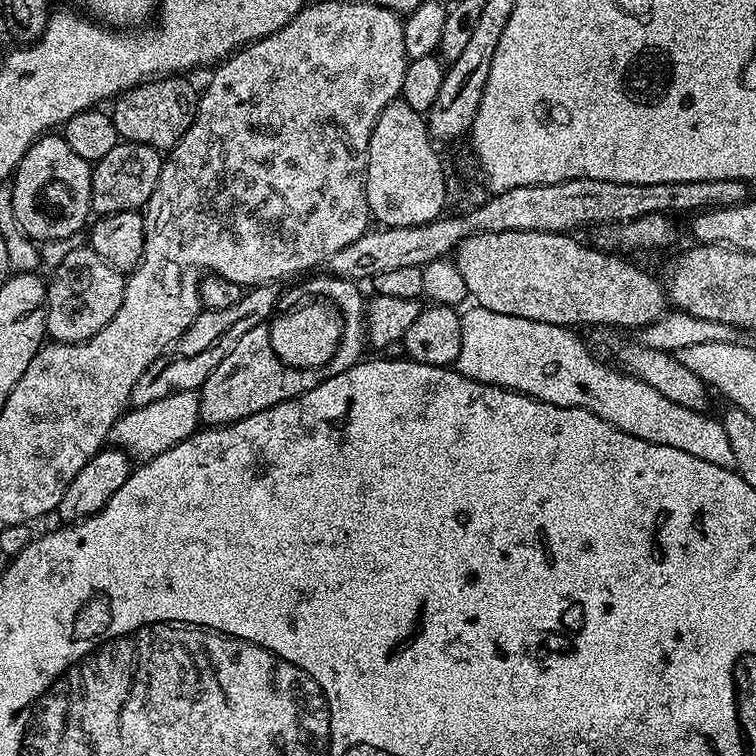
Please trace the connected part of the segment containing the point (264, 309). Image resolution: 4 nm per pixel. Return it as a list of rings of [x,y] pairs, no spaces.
[[[261,284],[251,287],[245,294],[246,302],[260,302],[258,312],[247,315],[232,325],[232,328],[224,334],[218,343],[210,348],[194,354],[192,356],[176,356],[170,361],[156,376],[151,371],[142,374],[138,382],[134,384],[134,390],[131,391],[130,402],[133,407],[141,408],[156,402],[159,398],[169,396],[171,393],[199,391],[206,378],[218,368],[218,363],[222,362],[226,354],[235,346],[237,340],[242,338],[243,334],[252,330],[254,326],[265,323],[274,313],[277,302],[280,302],[280,290],[276,284]]]

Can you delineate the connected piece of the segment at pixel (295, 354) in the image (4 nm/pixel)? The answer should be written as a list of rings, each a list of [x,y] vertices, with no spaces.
[[[317,296],[300,303],[292,306],[297,308],[292,308],[289,312],[280,312],[271,317],[268,324],[270,346],[277,358],[289,368],[324,368],[326,362],[334,358],[344,336],[348,335],[348,318],[332,296]]]

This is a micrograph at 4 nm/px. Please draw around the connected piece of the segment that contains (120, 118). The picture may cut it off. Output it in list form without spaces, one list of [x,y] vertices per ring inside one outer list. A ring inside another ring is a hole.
[[[183,75],[162,76],[134,86],[115,97],[110,115],[121,141],[142,142],[151,148],[171,150],[194,122],[198,88]]]

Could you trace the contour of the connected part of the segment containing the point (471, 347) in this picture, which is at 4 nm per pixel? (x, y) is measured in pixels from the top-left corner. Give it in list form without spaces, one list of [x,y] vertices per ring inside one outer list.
[[[472,306],[468,313],[464,312],[460,317],[460,325],[462,350],[458,350],[454,368],[466,378],[499,388],[511,388],[514,392],[533,396],[535,400],[550,402],[554,406],[581,408],[610,422],[610,426],[626,434],[634,434],[634,438],[642,438],[658,446],[674,446],[674,450],[686,450],[686,454],[694,454],[694,458],[702,458],[702,462],[714,462],[714,466],[735,469],[734,450],[730,450],[730,438],[726,438],[726,430],[719,419],[711,420],[711,415],[678,406],[660,394],[654,386],[635,380],[633,376],[626,376],[615,367],[607,368],[572,333],[575,331],[571,327],[534,322],[530,318],[514,318],[510,314],[494,314],[494,310],[479,306]]]

